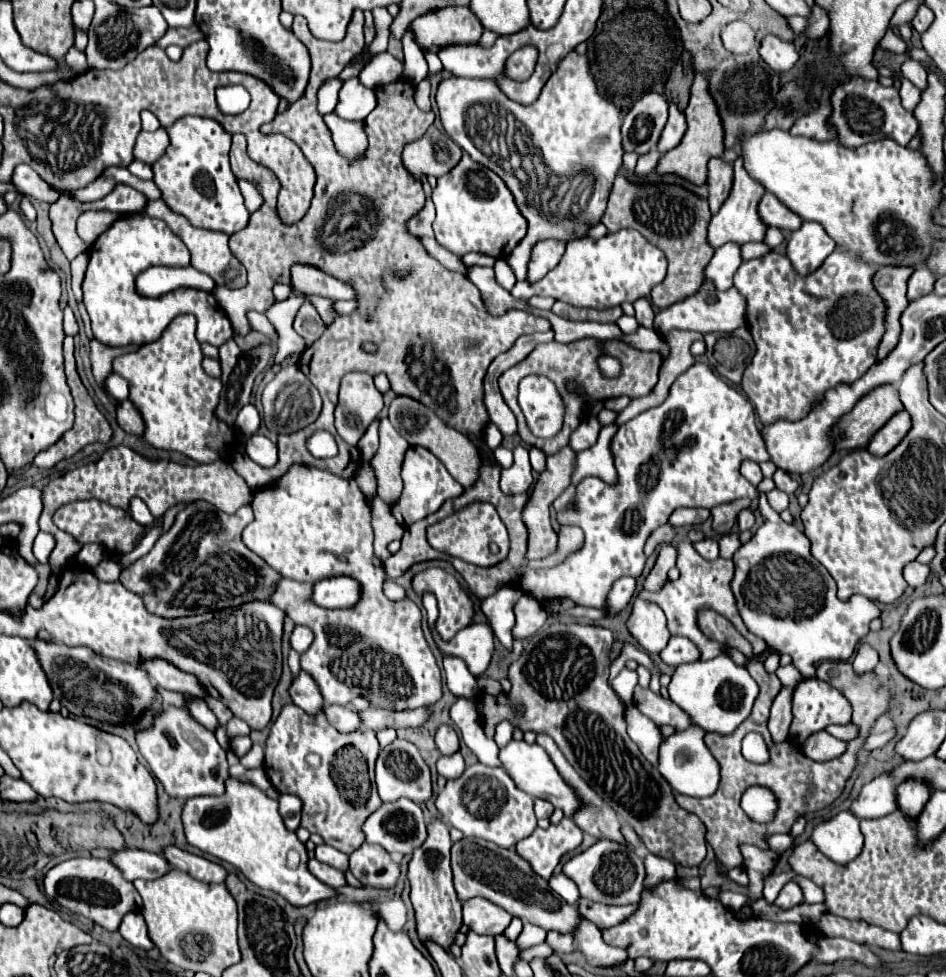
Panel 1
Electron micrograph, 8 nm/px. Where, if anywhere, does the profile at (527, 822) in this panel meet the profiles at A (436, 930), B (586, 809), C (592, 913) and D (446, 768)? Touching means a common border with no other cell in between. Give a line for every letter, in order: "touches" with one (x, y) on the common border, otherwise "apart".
A: touches (445, 821)
B: apart
C: apart
D: touches (457, 776)

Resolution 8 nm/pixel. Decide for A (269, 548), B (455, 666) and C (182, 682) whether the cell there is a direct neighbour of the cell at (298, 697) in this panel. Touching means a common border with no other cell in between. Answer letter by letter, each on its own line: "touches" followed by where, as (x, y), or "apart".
A: touches (315, 681)
B: apart
C: apart

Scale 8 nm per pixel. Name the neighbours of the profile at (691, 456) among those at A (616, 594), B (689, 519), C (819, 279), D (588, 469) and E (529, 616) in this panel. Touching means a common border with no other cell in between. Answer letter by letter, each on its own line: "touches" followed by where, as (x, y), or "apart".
A: touches (614, 583)
B: touches (688, 507)
C: touches (748, 400)
D: touches (613, 463)
E: touches (533, 597)

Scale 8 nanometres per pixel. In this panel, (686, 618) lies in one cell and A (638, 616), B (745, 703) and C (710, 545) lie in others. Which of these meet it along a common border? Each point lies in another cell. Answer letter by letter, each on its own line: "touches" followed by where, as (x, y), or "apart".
A: touches (662, 612)
B: touches (711, 658)
C: touches (702, 556)

